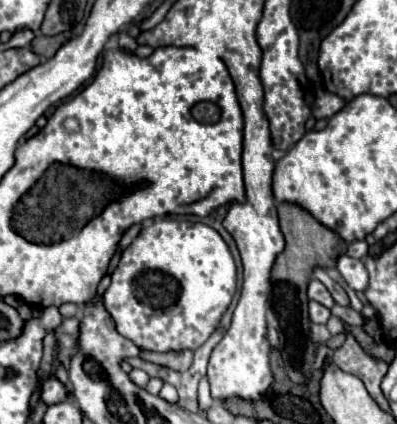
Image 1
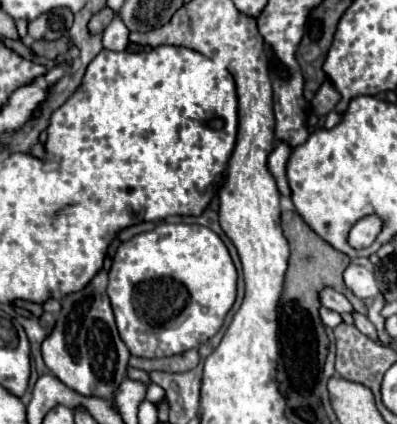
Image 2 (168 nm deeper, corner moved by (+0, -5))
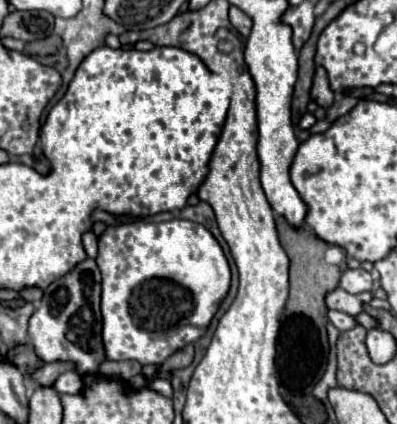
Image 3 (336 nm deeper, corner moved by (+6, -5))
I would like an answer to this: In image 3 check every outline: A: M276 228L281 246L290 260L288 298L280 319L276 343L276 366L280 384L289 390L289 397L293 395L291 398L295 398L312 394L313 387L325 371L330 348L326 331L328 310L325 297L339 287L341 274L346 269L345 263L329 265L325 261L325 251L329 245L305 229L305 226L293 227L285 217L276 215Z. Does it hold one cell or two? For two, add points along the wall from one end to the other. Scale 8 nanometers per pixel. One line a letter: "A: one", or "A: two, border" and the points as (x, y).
A: one

